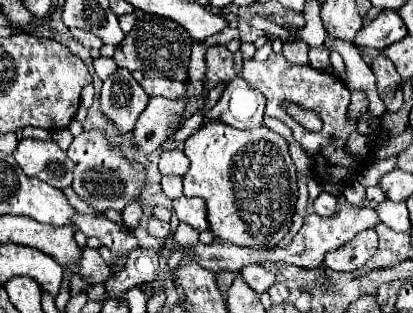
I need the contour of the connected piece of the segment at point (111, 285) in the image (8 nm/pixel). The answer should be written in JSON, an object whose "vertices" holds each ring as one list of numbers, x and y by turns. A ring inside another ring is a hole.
{"vertices":[[134,249,130,253,130,259,126,263,126,269,116,273,112,279,106,282,108,295,128,291,136,283,152,283,158,277,158,257,150,249]]}

